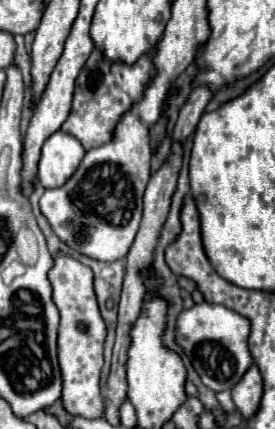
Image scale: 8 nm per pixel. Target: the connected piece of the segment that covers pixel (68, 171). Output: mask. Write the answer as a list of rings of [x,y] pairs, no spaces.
[[[57,131],[53,133],[41,151],[41,161],[39,161],[39,183],[45,189],[61,187],[65,181],[75,173],[79,167],[81,159],[85,155],[83,145],[75,141],[75,137]]]

